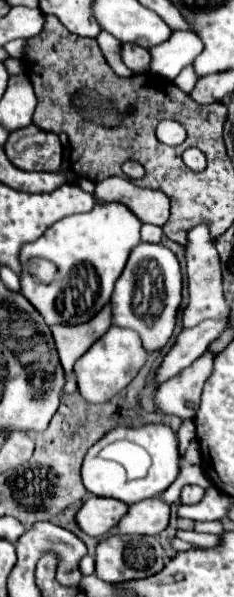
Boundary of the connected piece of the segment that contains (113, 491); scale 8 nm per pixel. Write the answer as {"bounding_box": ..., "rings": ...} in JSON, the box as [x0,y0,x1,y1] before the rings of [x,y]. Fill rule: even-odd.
{"bounding_box":[82,424,180,504],"rings":[[[150,424],[150,470],[148,470],[148,476],[144,478],[136,478],[136,480],[128,480],[128,474],[126,470],[118,468],[118,462],[108,462],[104,458],[100,458],[100,450],[114,442],[116,440],[116,434],[106,434],[102,440],[98,440],[86,454],[84,458],[84,464],[82,464],[82,484],[84,488],[94,494],[94,496],[102,496],[102,498],[116,498],[116,500],[130,500],[130,502],[124,502],[124,504],[136,504],[144,498],[154,498],[158,494],[162,494],[178,476],[178,462],[180,462],[180,456],[178,456],[178,440],[176,440],[176,434],[164,426],[164,424]]]}

